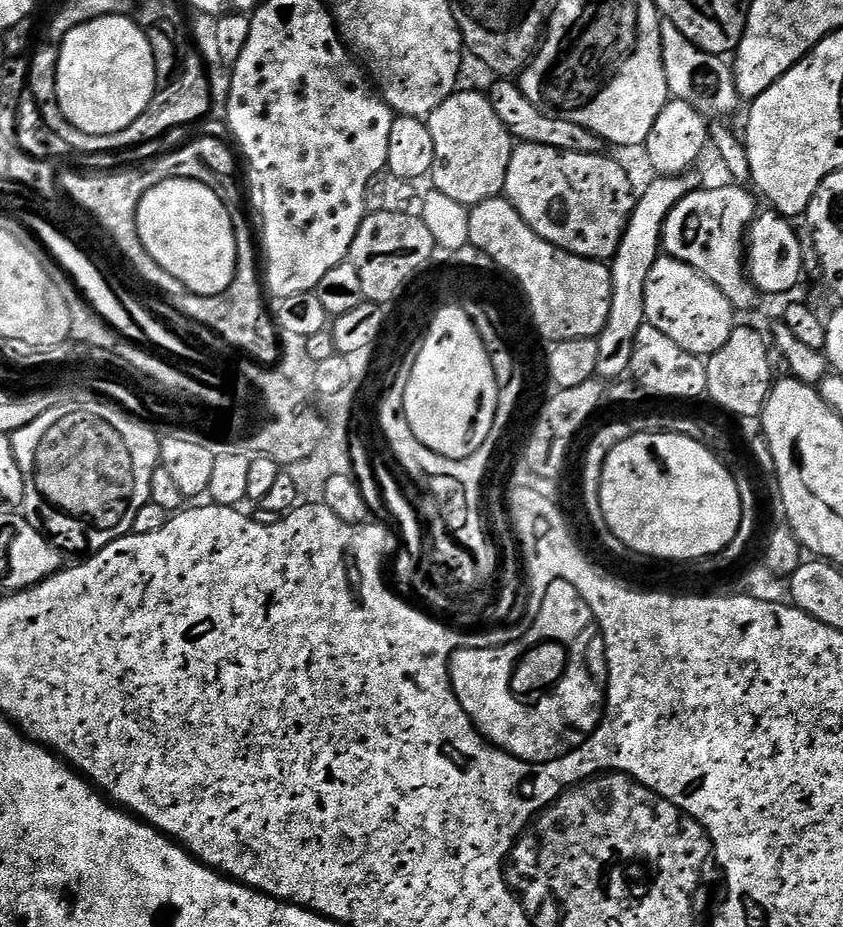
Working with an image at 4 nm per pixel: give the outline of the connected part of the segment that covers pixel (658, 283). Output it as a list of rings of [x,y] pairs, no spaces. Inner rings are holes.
[[[661,254],[650,266],[650,278],[645,286],[645,318],[650,326],[658,326],[666,338],[678,342],[682,350],[690,350],[695,356],[709,357],[730,339],[733,328],[737,327],[737,313],[732,303],[698,270],[686,262],[670,255]]]

